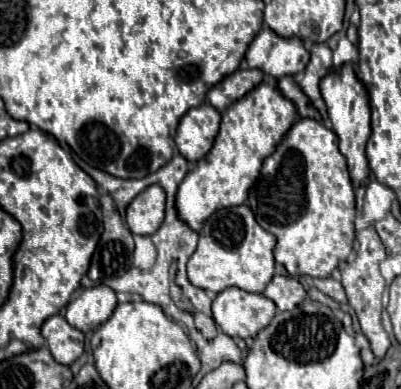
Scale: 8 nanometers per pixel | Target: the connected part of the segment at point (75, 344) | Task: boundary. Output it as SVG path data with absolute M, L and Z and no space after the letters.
M61 314L47 318L41 326L41 334L51 350L51 356L59 362L69 366L83 354L83 334L73 328Z

